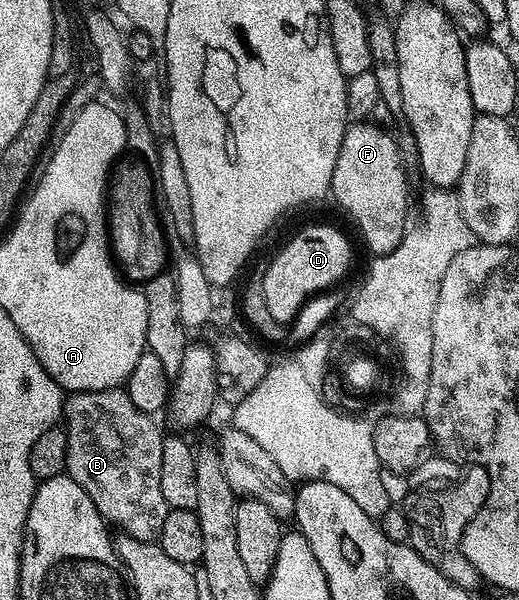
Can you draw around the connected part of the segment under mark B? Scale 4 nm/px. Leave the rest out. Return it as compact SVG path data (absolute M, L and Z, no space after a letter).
M125 388L105 389L104 391L92 391L91 393L70 393L64 401L64 428L66 430L66 438L68 439L68 459L66 460L66 473L76 483L80 483L80 487L84 487L84 491L88 495L88 499L92 499L92 503L96 507L96 511L100 511L102 520L111 526L119 525L121 532L127 537L135 537L141 541L154 541L158 537L161 528L164 525L165 516L170 511L170 506L166 504L164 499L164 490L160 487L160 459L164 455L164 447L162 439L163 430L158 430L158 425L153 416L144 411L140 411L132 404L132 399L128 399Z

